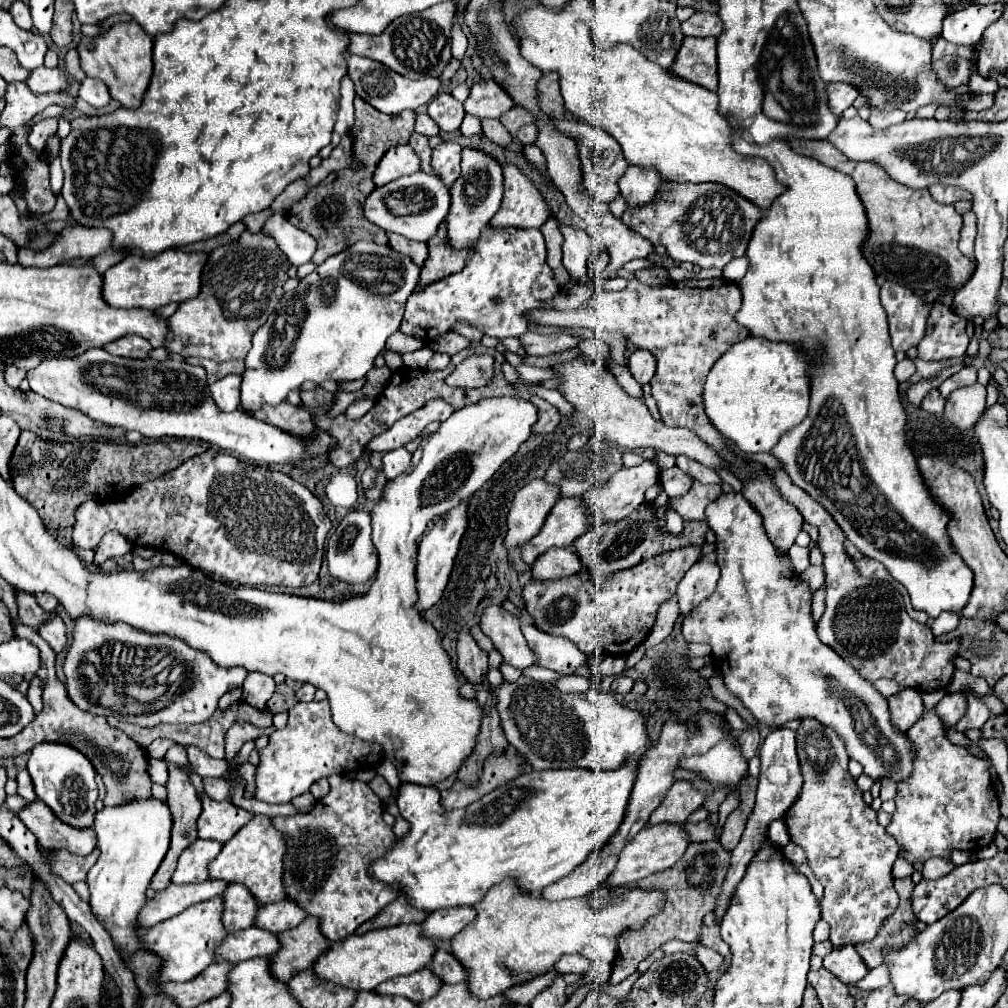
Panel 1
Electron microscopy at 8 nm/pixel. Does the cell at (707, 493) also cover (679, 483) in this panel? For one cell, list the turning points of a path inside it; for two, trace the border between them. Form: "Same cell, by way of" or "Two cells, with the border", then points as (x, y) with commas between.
Two cells, with the border (669, 499), (677, 498), (680, 496), (684, 496), (684, 494), (687, 494), (688, 490), (690, 490), (691, 488), (691, 485), (694, 484), (695, 481)

